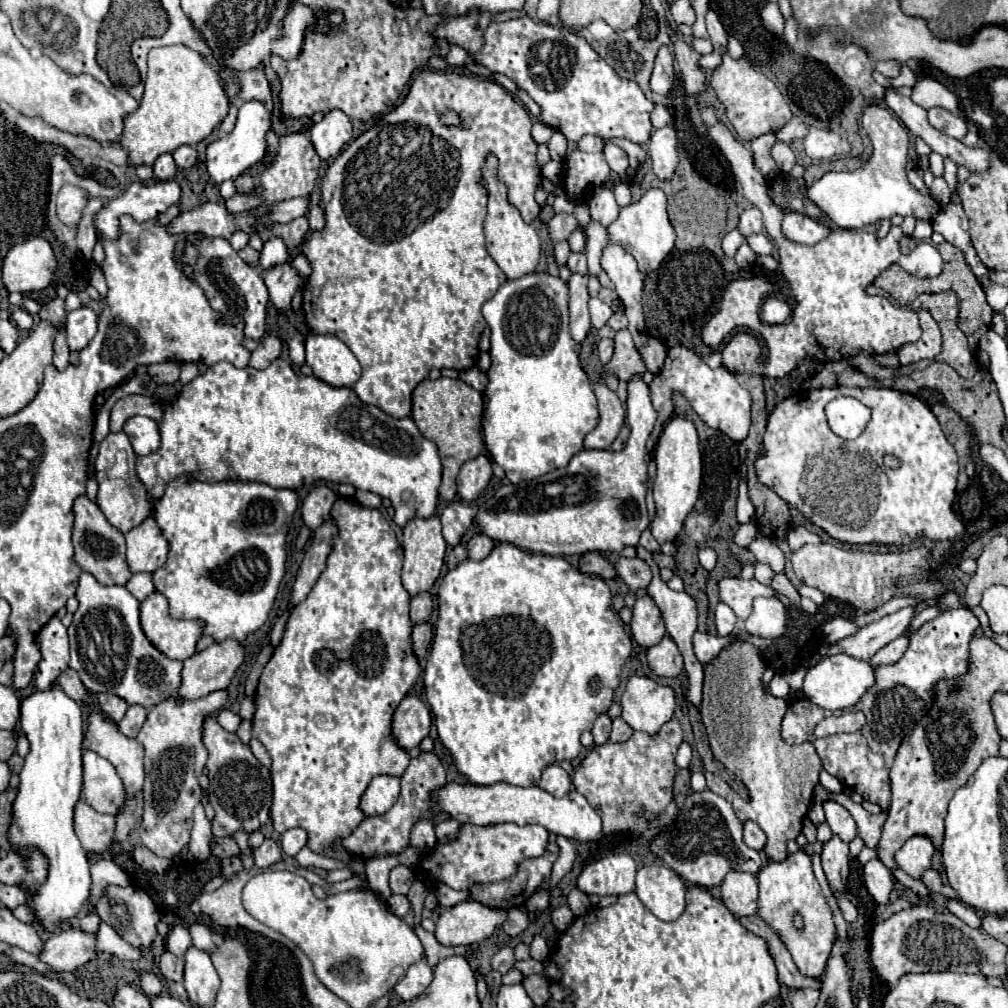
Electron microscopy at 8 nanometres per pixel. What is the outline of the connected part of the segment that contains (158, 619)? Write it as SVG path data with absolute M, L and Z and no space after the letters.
M152 593L140 603L140 625L148 641L166 657L186 661L194 655L202 635L202 621L178 621L168 615L168 601Z

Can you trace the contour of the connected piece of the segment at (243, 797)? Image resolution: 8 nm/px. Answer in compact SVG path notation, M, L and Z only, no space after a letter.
M206 717L202 743L208 749L208 801L216 809L216 819L212 821L212 833L216 837L230 837L234 831L244 829L252 833L260 829L268 821L268 813L272 807L272 783L270 771L258 765L250 747L242 745L236 733L230 733L218 725L214 717Z

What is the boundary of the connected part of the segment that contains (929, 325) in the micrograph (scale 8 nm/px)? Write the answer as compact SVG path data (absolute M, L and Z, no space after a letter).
M920 311L918 313L918 321L920 321L920 341L908 343L898 351L900 363L908 365L912 361L920 361L920 359L934 359L940 353L940 329L936 325L936 321L932 319L932 315L928 311Z

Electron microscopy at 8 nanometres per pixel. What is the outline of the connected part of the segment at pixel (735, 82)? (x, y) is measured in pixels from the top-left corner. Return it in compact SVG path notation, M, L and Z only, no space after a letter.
M724 53L722 55L722 63L712 71L710 75L710 85L714 85L714 93L718 97L718 101L724 105L726 109L726 117L730 121L730 125L734 127L736 135L742 139L742 141L752 141L764 133L776 133L780 131L788 121L790 121L790 107L784 103L782 99L782 93L776 89L776 85L762 73L754 71L750 61L748 59L732 59L730 53Z

